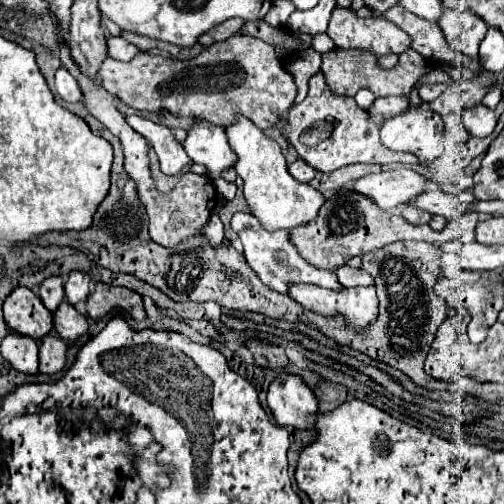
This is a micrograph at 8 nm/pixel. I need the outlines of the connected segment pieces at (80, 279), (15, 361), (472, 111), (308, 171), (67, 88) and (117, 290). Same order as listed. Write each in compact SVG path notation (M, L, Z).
M83 272L69 274L69 278L65 282L65 298L67 298L67 302L71 302L71 306L85 302L89 298L89 294L91 294L89 282L91 282L91 278Z
M9 332L1 342L3 358L23 374L37 374L39 372L39 346L33 338Z
M483 104L473 106L469 110L463 110L461 118L463 118L463 126L467 128L467 132L475 138L489 136L497 124L495 112L491 108L485 108Z
M299 158L297 162L293 162L293 164L289 164L289 172L291 172L299 182L309 182L309 180L313 180L315 174L317 174L317 170L311 168L307 162L303 162L301 158Z
M59 68L57 74L55 74L55 88L57 88L57 94L65 100L65 102L79 102L81 100L81 88L77 84L77 80L69 74L67 68Z
M99 282L99 284L95 284L95 292L91 294L91 298L85 304L87 304L87 314L93 320L105 318L113 310L127 312L137 322L145 318L143 298L137 292L133 292L129 288L121 288L121 286L107 286L107 284Z

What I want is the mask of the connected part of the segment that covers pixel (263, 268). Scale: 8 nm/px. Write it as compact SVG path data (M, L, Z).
M237 212L231 220L231 228L237 232L237 236L243 242L243 250L245 250L245 260L247 264L257 272L257 276L261 278L261 282L265 282L269 288L281 292L281 294L289 294L289 286L291 284L299 284L299 282L307 282L307 284L317 284L329 290L343 290L343 286L339 284L339 280L335 278L335 272L329 270L319 270L311 264L307 264L295 250L295 246L289 240L289 232L287 230L277 230L277 232L267 232L257 218L251 218L251 214L243 214Z

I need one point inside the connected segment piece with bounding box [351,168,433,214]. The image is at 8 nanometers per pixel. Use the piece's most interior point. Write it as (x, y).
(391, 189)

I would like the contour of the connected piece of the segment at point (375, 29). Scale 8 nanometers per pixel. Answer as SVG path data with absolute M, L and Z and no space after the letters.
M335 8L331 16L331 24L327 30L329 38L335 42L337 48L343 50L363 50L371 52L377 58L387 56L387 54L401 54L403 50L411 48L411 38L407 32L403 32L399 26L385 18L359 18L351 8Z

